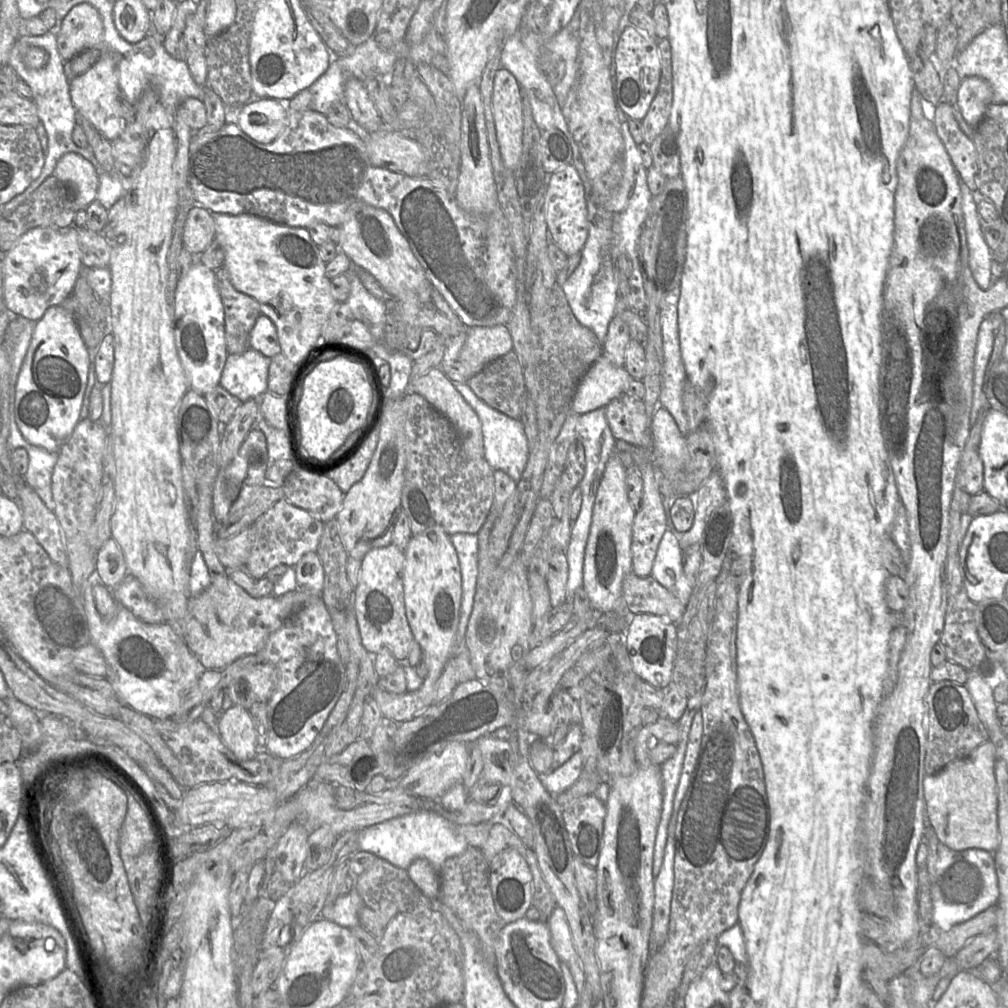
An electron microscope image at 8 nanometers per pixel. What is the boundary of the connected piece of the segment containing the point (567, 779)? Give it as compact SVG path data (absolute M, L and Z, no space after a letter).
M580 751L574 753L567 761L554 770L540 775L545 788L554 796L570 788L581 777L583 758Z

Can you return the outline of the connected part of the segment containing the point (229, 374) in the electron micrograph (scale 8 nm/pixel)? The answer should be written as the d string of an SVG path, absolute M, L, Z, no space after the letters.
M250 348L242 354L229 354L219 386L241 402L259 400L267 392L270 358Z

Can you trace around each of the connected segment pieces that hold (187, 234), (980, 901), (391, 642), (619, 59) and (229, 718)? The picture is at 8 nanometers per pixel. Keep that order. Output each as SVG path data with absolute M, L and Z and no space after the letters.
M194 204L187 214L183 230L183 246L199 257L215 239L215 222L205 207Z
M937 844L938 859L930 885L932 926L946 931L989 909L998 901L999 887L993 853L977 848L957 851Z
M391 543L370 550L361 562L358 585L354 589L354 607L362 644L369 653L388 650L400 663L406 663L414 637L404 601L405 551Z
M628 25L617 43L614 56L616 108L620 107L629 119L644 119L657 93L661 77L661 60L657 42L658 39L650 38L634 26Z
M233 705L218 717L218 734L223 744L240 760L250 760L257 754L257 735L248 710Z

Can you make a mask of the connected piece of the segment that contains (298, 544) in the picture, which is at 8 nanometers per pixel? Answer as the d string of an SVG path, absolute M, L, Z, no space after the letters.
M285 498L277 501L252 524L253 543L246 562L248 573L260 580L278 565L295 567L308 552L317 551L324 523L288 502Z

